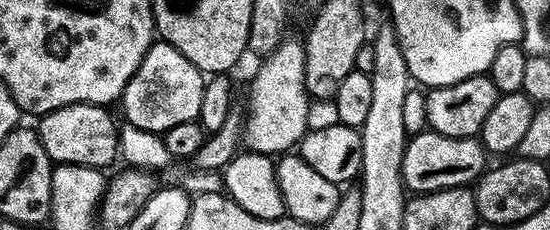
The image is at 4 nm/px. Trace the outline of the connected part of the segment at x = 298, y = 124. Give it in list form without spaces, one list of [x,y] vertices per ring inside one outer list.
[[[287,37],[282,40],[282,44],[274,52],[265,56],[261,63],[262,68],[255,73],[254,80],[250,83],[250,112],[245,112],[244,115],[244,139],[258,141],[258,148],[254,150],[254,153],[258,155],[260,155],[260,149],[276,147],[276,157],[282,157],[293,152],[301,144],[302,138],[308,134],[308,128],[311,126],[309,123],[312,99],[308,94],[305,42],[301,38],[298,40]]]

